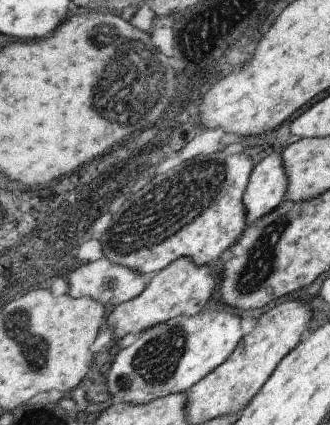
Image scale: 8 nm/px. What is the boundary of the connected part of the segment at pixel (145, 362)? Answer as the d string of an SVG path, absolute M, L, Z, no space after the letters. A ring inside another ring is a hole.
M229 308L203 312L192 317L174 318L144 332L130 347L117 355L106 374L109 393L114 401L130 405L146 405L174 394L187 393L235 354L245 338L243 336L241 318L235 316Z

